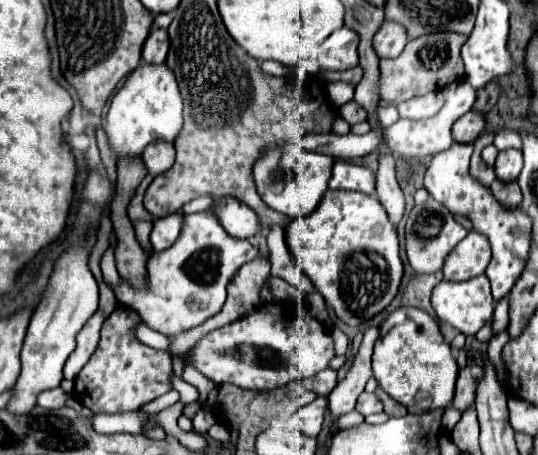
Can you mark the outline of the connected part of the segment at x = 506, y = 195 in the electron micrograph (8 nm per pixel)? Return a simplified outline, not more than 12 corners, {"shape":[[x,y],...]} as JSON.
{"shape":[[495,179],[491,193],[505,209],[521,205],[517,181],[505,185]]}

